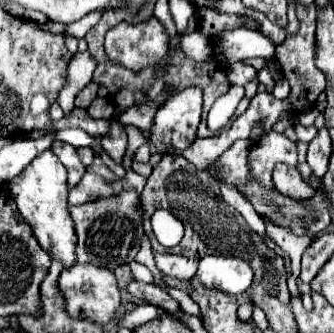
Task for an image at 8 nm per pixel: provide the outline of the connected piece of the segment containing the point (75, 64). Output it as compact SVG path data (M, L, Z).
M88 50L84 51L84 59L77 57L77 59L72 58L70 60L67 66L65 89L59 93L57 98L65 115L69 115L73 111L73 101L75 101L77 93L92 81L96 66L96 59Z

